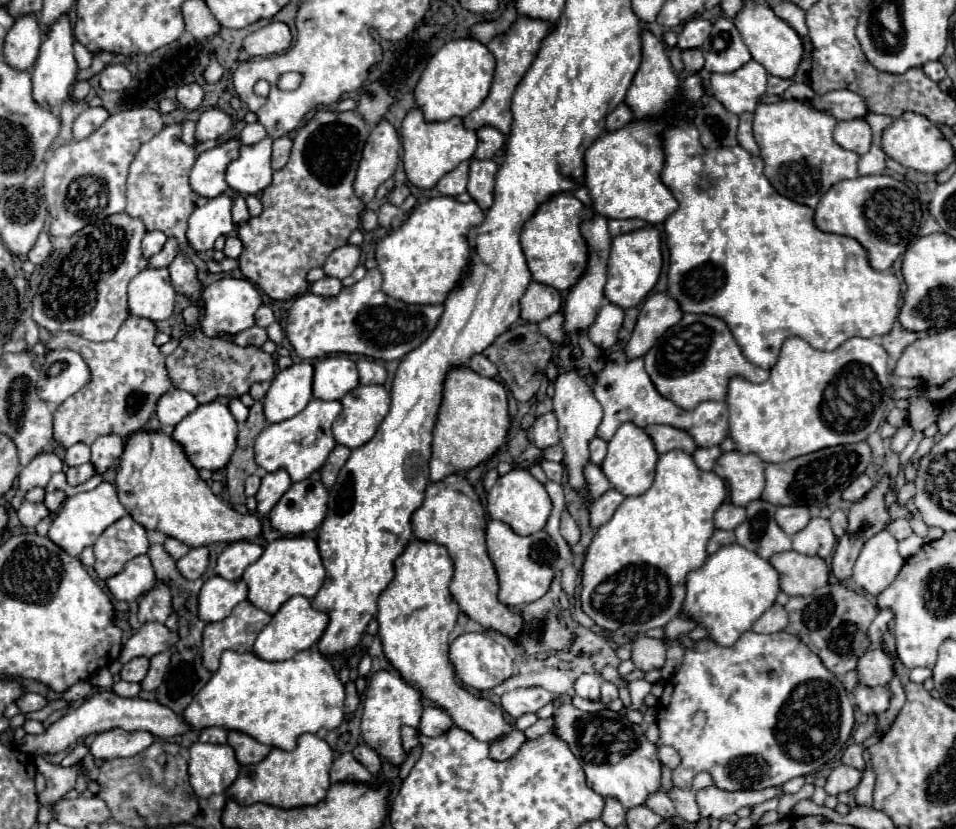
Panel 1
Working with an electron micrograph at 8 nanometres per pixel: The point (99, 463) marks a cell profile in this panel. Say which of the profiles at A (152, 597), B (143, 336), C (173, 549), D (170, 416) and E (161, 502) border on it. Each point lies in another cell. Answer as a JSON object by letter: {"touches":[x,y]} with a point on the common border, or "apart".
{"A":"apart","B":{"touches":[109,434]},"C":"apart","D":"apart","E":{"touches":[121,454]}}

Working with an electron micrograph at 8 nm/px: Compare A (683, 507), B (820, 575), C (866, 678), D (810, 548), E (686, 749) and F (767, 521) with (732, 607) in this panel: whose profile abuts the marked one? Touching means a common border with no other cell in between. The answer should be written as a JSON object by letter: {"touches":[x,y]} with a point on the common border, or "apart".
{"A":{"touches":[686,584]},"B":{"touches":[777,573]},"C":"apart","D":"apart","E":{"touches":[730,645]},"F":{"touches":[751,551]}}

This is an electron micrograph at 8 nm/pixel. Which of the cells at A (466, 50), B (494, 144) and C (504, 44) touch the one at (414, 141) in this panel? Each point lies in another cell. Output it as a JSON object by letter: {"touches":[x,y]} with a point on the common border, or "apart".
{"A":{"touches":[435,121]},"B":{"touches":[476,145]},"C":{"touches":[467,127]}}

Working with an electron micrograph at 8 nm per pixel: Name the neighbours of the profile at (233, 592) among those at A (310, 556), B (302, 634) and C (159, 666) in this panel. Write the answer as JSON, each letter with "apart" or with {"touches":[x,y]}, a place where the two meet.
{"A":{"touches":[246,586]},"B":"apart","C":"apart"}

